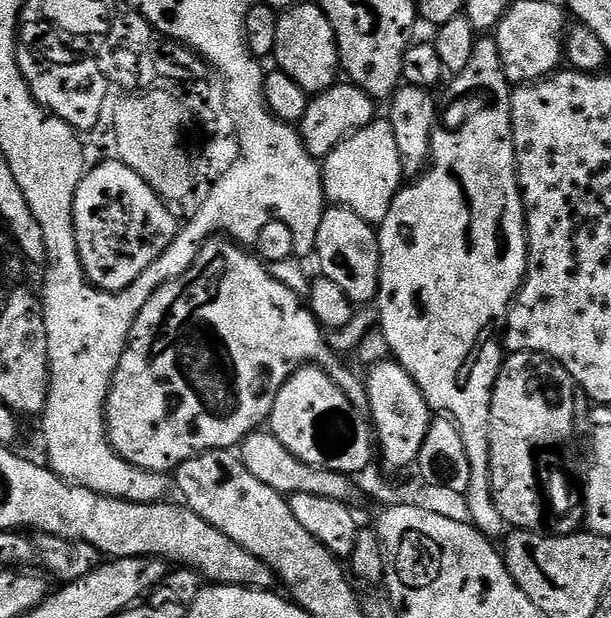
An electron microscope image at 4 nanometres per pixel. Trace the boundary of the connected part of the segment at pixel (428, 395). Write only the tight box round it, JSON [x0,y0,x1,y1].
[376,36,526,540]

